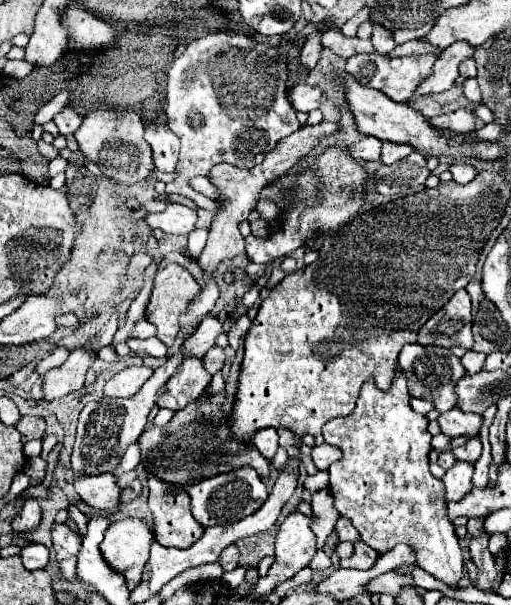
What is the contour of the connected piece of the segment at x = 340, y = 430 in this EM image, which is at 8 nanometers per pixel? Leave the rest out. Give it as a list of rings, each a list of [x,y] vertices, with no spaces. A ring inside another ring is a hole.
[[[396,369],[390,389],[382,391],[370,379],[362,385],[358,403],[354,411],[346,417],[332,419],[324,425],[322,437],[326,443],[342,449],[342,459],[332,463],[330,473],[330,493],[334,497],[334,505],[342,517],[348,517],[352,525],[358,529],[362,541],[380,553],[388,553],[398,543],[412,547],[416,553],[418,567],[444,581],[446,585],[458,585],[464,577],[464,555],[458,545],[458,537],[454,533],[452,519],[446,511],[444,485],[430,473],[428,453],[432,449],[432,435],[428,431],[428,417],[414,413],[410,407],[410,393],[406,385],[406,373]]]

